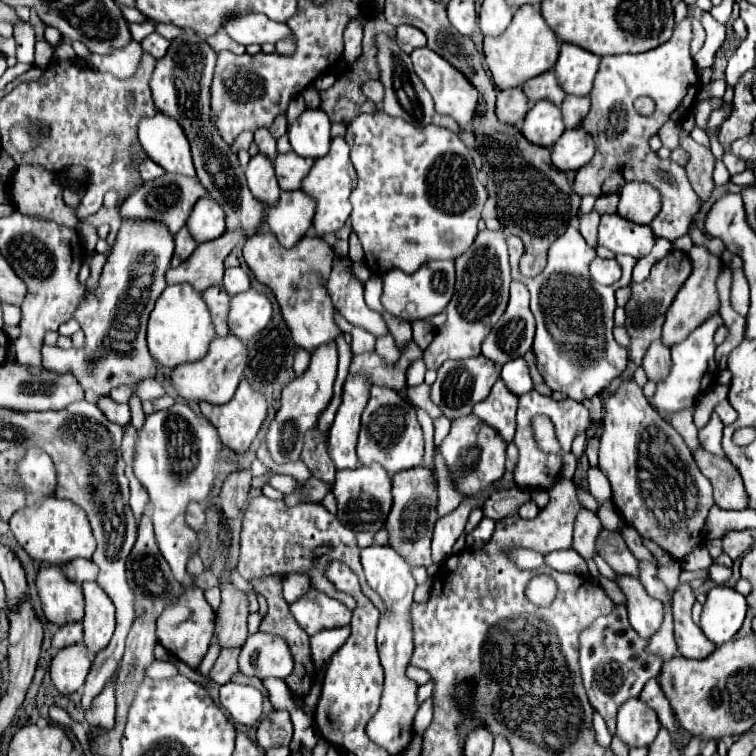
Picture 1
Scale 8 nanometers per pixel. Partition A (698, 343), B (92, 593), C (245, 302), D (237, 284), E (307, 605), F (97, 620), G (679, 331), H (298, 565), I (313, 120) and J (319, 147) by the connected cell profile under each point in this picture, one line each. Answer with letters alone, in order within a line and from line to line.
A
B F
C
D
E
G
H
I J

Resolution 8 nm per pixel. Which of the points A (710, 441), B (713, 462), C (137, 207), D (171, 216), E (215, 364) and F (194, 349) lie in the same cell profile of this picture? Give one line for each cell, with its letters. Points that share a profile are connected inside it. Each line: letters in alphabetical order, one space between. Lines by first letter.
A
B
C D
E
F

